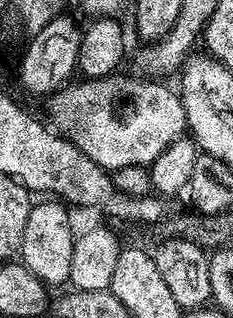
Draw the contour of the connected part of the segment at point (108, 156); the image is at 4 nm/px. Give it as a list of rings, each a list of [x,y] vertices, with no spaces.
[[[95,78],[60,89],[49,106],[54,123],[71,126],[71,132],[83,142],[87,152],[99,160],[99,168],[116,172],[120,168],[145,168],[164,155],[175,140],[186,133],[186,114],[182,97],[159,82],[143,82],[127,106],[127,124],[115,122],[107,100],[95,100]]]

